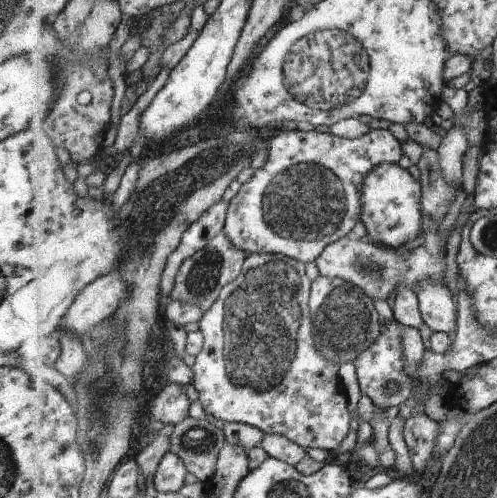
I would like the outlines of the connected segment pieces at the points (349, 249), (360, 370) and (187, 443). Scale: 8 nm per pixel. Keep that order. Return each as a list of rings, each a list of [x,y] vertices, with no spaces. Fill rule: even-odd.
[[[438,233],[427,236],[425,242],[409,254],[402,254],[402,248],[396,249],[376,243],[367,236],[356,238],[349,234],[338,241],[328,244],[323,252],[314,260],[319,274],[346,280],[362,288],[371,298],[386,300],[388,296],[396,296],[400,284],[414,288],[425,279],[435,282],[444,281],[445,240]]]
[[[397,319],[382,324],[377,338],[368,346],[368,349],[362,350],[353,361],[356,367],[357,378],[361,394],[368,396],[378,412],[384,411],[391,406],[401,406],[414,394],[414,378],[406,371],[406,354],[404,351],[404,325]],[[389,382],[398,382],[399,390],[395,394],[387,395],[385,388]]]
[[[187,416],[175,424],[170,450],[181,455],[190,472],[205,482],[217,472],[220,454],[227,444],[225,431],[212,417]]]

